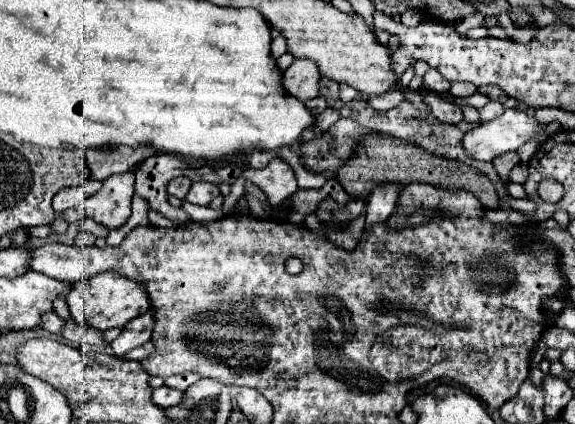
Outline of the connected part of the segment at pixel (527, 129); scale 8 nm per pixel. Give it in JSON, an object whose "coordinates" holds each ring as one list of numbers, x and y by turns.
{"coordinates":[[508,108,500,118,496,120,488,120,476,128,472,128,470,132,464,134,462,138,462,148,464,152,470,156,470,158,476,158,476,160,484,160,484,162,490,162,492,158,504,154,504,152,510,152,510,150,518,150,522,144,526,144,530,138,534,138,538,134,538,144,542,144,546,138,548,138,548,126,542,124,536,116,532,114,526,114,522,110,514,110,514,108]]}

